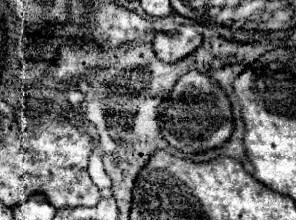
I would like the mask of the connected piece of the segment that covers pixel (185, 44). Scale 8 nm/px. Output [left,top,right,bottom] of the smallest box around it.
[152,24,202,62]

